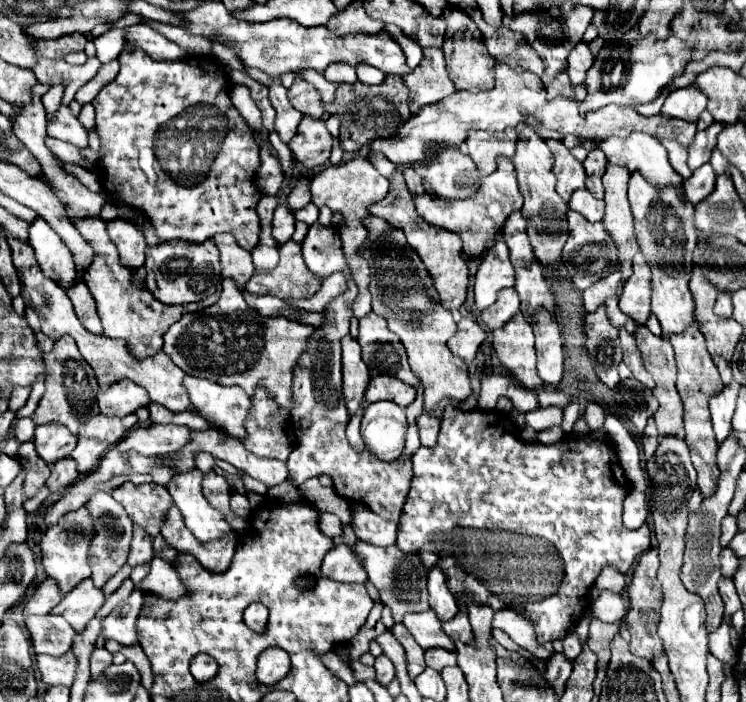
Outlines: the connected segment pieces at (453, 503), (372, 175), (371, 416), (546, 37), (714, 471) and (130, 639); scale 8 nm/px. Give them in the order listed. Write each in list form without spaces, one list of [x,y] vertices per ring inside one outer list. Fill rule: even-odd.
[[[448,406],[442,416],[436,446],[420,446],[412,456],[414,480],[398,522],[396,546],[402,552],[416,554],[426,568],[432,568],[442,558],[436,544],[438,534],[450,534],[458,526],[528,534],[528,538],[534,538],[536,542],[552,542],[560,554],[560,562],[564,562],[564,582],[556,594],[540,602],[532,602],[532,606],[524,606],[524,614],[530,620],[534,618],[532,624],[538,644],[544,644],[564,640],[566,634],[584,616],[588,610],[588,604],[584,602],[588,600],[590,588],[604,566],[610,564],[618,572],[626,574],[636,558],[650,548],[650,528],[644,524],[640,530],[628,530],[622,524],[622,502],[628,496],[630,486],[616,456],[616,448],[606,436],[602,440],[592,436],[576,436],[546,446],[540,442],[524,442],[520,432],[522,430],[512,422],[512,416],[508,424],[508,416],[502,412],[480,408],[464,412],[460,408]]]
[[[356,158],[350,160],[342,166],[328,166],[322,172],[316,174],[316,178],[310,182],[310,190],[312,190],[312,204],[316,204],[318,208],[328,206],[330,210],[338,210],[342,212],[346,224],[340,226],[340,236],[342,236],[342,250],[344,256],[348,260],[348,268],[352,272],[352,278],[358,286],[358,296],[352,304],[352,312],[356,318],[362,318],[364,314],[368,314],[372,310],[370,306],[370,292],[368,292],[368,282],[370,282],[370,268],[366,258],[362,258],[358,254],[358,248],[362,246],[362,242],[368,236],[368,230],[364,228],[362,220],[368,216],[368,206],[382,200],[388,194],[388,180],[368,162],[368,158]]]
[[[374,402],[366,406],[362,418],[362,438],[366,448],[380,460],[396,460],[404,450],[406,440],[406,414],[394,402]]]
[[[576,6],[576,8],[550,8],[550,10],[540,10],[536,14],[520,14],[514,16],[510,22],[510,30],[518,32],[526,38],[526,42],[538,52],[538,56],[544,62],[544,74],[542,74],[542,82],[544,86],[548,86],[548,82],[552,82],[552,78],[560,72],[566,70],[566,58],[568,58],[568,50],[574,48],[580,40],[584,30],[588,28],[590,20],[594,16],[592,8],[586,6]],[[546,46],[550,46],[550,50],[546,50]]]
[[[688,326],[684,332],[680,334],[672,334],[670,342],[674,346],[676,352],[676,362],[678,362],[678,380],[676,380],[676,388],[678,394],[682,398],[684,404],[684,428],[686,428],[686,442],[692,454],[692,464],[698,472],[698,486],[704,498],[712,496],[716,490],[716,482],[718,482],[718,466],[716,466],[716,450],[718,450],[718,442],[714,438],[714,430],[712,430],[712,422],[710,422],[710,414],[708,414],[708,400],[712,394],[720,392],[724,388],[720,374],[706,350],[706,342],[704,336],[698,332],[696,326]]]
[[[134,588],[134,592],[102,620],[102,634],[98,638],[100,646],[104,646],[106,640],[118,640],[124,646],[132,646],[136,642],[136,618],[142,600],[144,594],[138,588]]]

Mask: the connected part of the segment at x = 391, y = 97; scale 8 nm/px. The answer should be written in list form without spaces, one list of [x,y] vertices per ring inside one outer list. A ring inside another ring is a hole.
[[[386,76],[386,80],[378,86],[366,86],[362,82],[356,84],[340,84],[336,88],[336,98],[332,104],[324,104],[324,110],[332,116],[340,118],[340,124],[348,132],[348,140],[342,140],[340,146],[346,152],[352,152],[352,144],[356,150],[366,146],[370,140],[378,136],[396,134],[396,130],[410,118],[408,110],[408,88],[404,86],[400,76]],[[386,126],[386,128],[376,128]]]

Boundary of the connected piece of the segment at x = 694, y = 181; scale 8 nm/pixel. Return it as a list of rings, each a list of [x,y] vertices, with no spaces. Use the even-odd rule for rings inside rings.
[[[710,164],[700,166],[698,170],[694,170],[694,174],[684,180],[684,194],[692,204],[702,202],[716,186],[716,172],[712,170]]]

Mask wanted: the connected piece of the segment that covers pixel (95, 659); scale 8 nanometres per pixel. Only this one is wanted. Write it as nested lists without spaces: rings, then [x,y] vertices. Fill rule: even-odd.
[[[96,648],[96,650],[92,652],[90,664],[92,664],[92,676],[98,678],[98,676],[102,674],[102,670],[112,664],[112,654],[110,654],[106,648]]]

